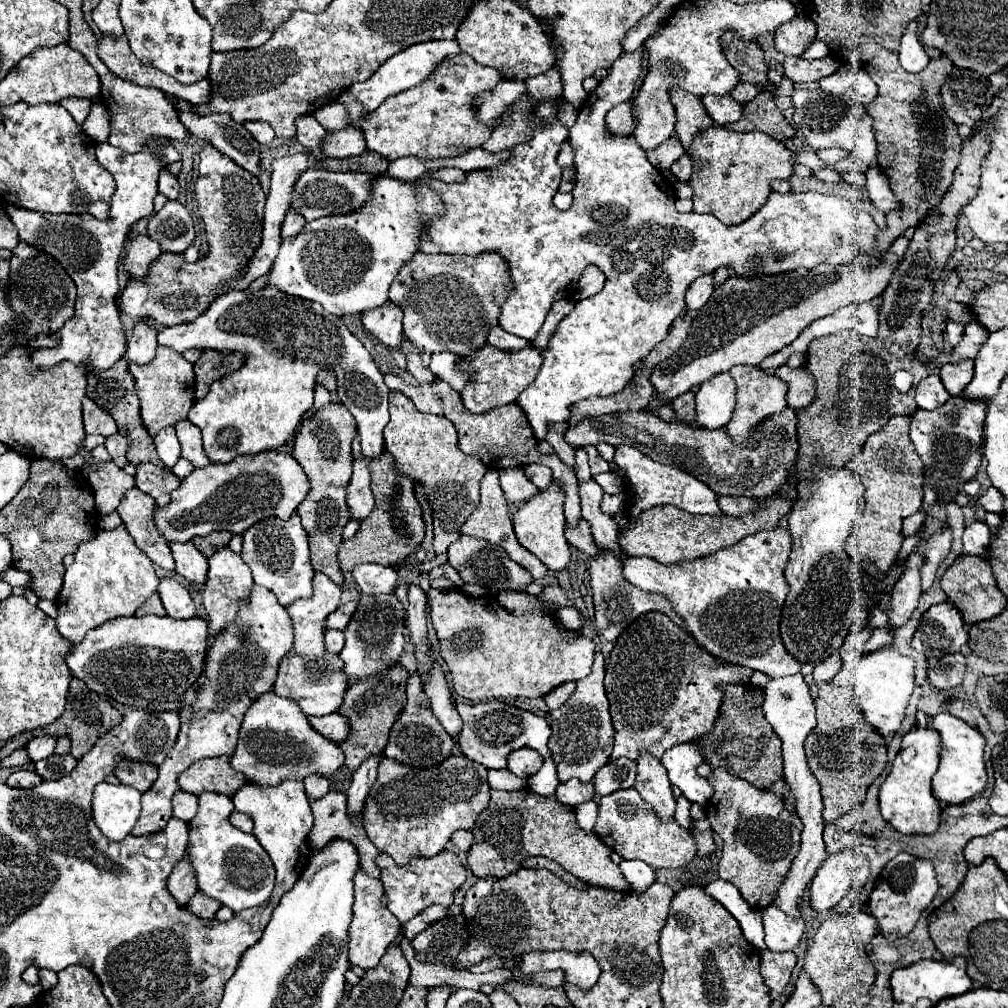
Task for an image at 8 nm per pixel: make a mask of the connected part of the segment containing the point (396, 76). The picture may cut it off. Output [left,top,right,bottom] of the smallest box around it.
[347,40,461,110]

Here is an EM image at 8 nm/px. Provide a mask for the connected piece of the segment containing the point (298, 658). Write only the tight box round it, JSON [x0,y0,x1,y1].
[273,574,349,716]

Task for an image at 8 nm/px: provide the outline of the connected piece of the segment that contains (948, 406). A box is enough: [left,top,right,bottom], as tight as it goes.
[911,396,985,508]

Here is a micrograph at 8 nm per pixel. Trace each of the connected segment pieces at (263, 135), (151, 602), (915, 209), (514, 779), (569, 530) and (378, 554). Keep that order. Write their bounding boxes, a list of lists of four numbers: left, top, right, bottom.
[[245,122,275,144],[135,592,165,616],[845,44,963,252],[489,770,527,790],[565,520,597,556],[339,456,425,572]]

